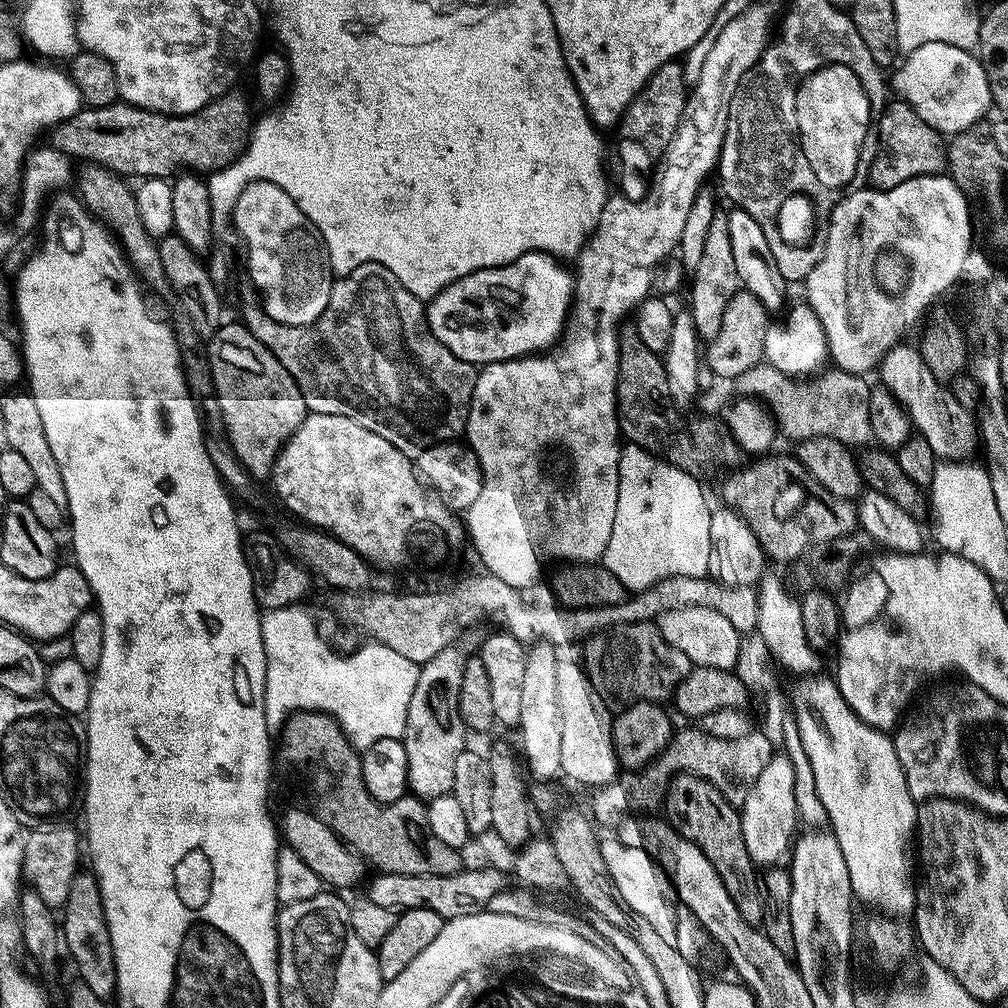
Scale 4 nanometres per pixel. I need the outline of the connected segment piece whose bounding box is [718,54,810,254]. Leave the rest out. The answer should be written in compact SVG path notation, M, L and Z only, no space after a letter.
M778 54L761 56L734 90L718 161L720 188L729 205L751 214L758 226L762 226L766 242L778 242L786 254L794 251L796 246L783 240L776 219L783 202L797 193L802 176L810 169L796 134L796 92L799 88L794 86L793 90L792 68L782 68Z

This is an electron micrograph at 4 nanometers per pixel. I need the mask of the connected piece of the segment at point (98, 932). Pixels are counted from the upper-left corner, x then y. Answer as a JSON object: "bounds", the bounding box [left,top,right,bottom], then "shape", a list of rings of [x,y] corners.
{"bounds":[62,871,116,1001],"shape":[[[77,871],[74,882],[70,882],[70,894],[66,894],[62,909],[62,935],[69,946],[70,960],[76,963],[76,968],[80,971],[79,981],[90,986],[90,990],[94,990],[98,998],[111,1001],[116,994],[116,963],[110,930],[106,926],[102,894],[91,871]]]}

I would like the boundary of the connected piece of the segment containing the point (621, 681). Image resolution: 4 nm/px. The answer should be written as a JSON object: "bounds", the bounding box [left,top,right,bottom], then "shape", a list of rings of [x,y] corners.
{"bounds":[582,623,694,706],"shape":[[[655,623],[619,624],[594,633],[583,641],[582,667],[598,694],[610,706],[627,706],[636,701],[664,702],[692,671],[694,665],[682,650],[662,638]]]}

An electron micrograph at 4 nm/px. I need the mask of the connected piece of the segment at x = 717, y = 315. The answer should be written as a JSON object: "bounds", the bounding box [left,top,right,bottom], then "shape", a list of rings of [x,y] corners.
{"bounds":[690,210,741,342],"shape":[[[722,210],[708,224],[708,229],[702,232],[702,259],[699,260],[696,271],[691,273],[692,304],[690,311],[693,316],[694,326],[701,341],[707,342],[718,334],[722,327],[722,314],[726,314],[726,306],[730,298],[741,287],[738,278],[738,269],[734,266],[734,253],[730,243],[730,226],[728,225],[728,212]]]}

